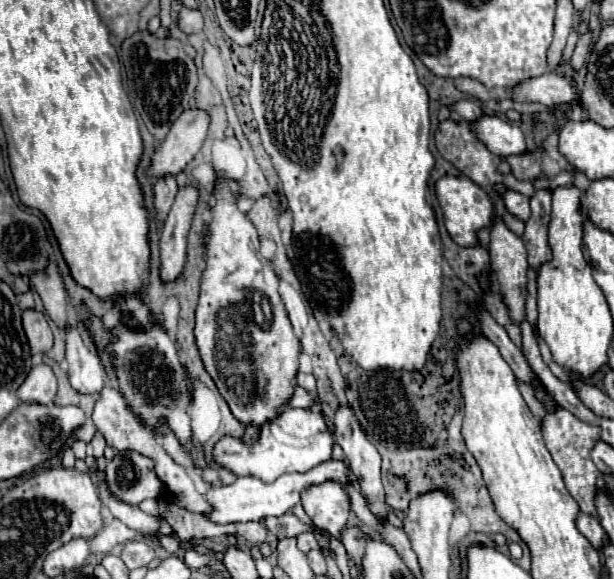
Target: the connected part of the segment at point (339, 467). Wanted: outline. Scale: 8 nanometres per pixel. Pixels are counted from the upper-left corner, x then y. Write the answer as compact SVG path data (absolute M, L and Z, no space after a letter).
M329 460L323 462L309 472L303 474L283 474L275 482L259 482L259 478L243 476L235 478L233 484L229 486L211 486L209 488L209 502L213 504L213 512L209 520L217 524L229 524L229 522L249 522L249 520L261 520L265 516L283 516L287 514L293 506L301 504L301 494L307 490L307 486L317 486L323 482L341 482L341 484L353 484L359 488L359 480L355 474L351 474L351 468L347 466L347 460Z

